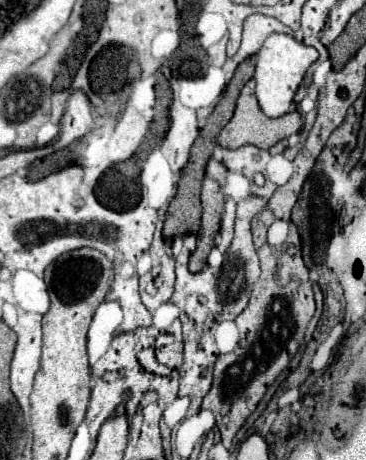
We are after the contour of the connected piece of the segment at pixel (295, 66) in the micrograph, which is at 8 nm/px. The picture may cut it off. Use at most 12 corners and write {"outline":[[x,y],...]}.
{"outline":[[273,33],[255,65],[255,97],[267,117],[293,97],[319,53]]}

